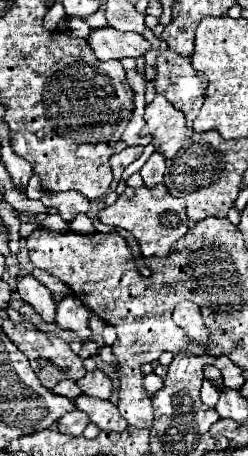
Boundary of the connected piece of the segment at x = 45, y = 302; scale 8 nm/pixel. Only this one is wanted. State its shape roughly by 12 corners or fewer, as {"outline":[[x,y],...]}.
{"outline":[[28,274],[18,294],[48,324],[56,322],[52,292]]}

